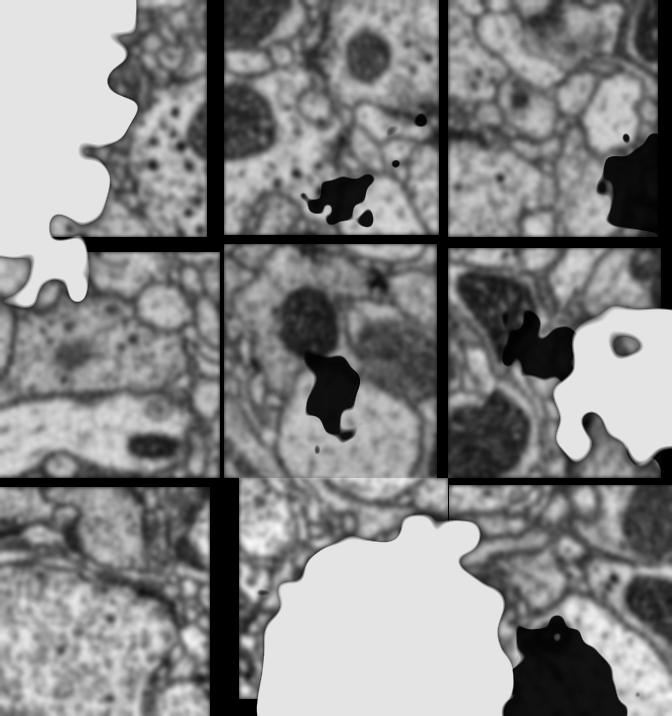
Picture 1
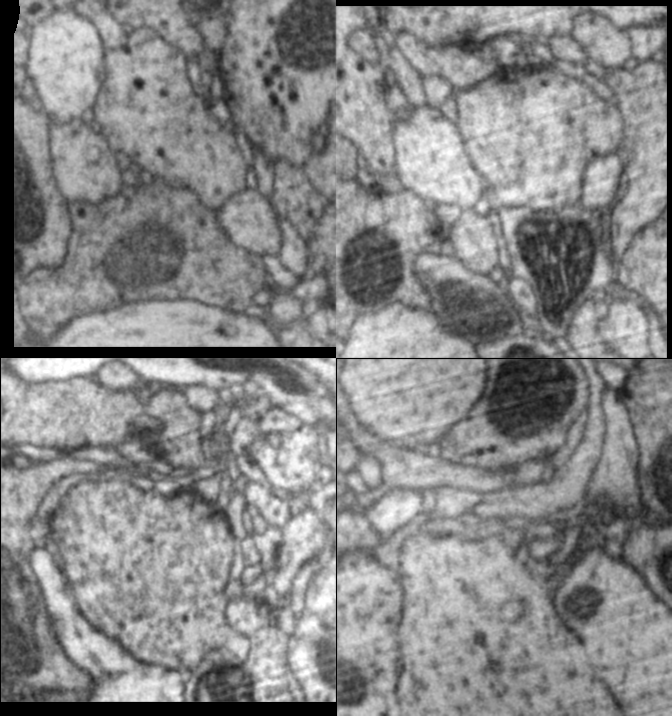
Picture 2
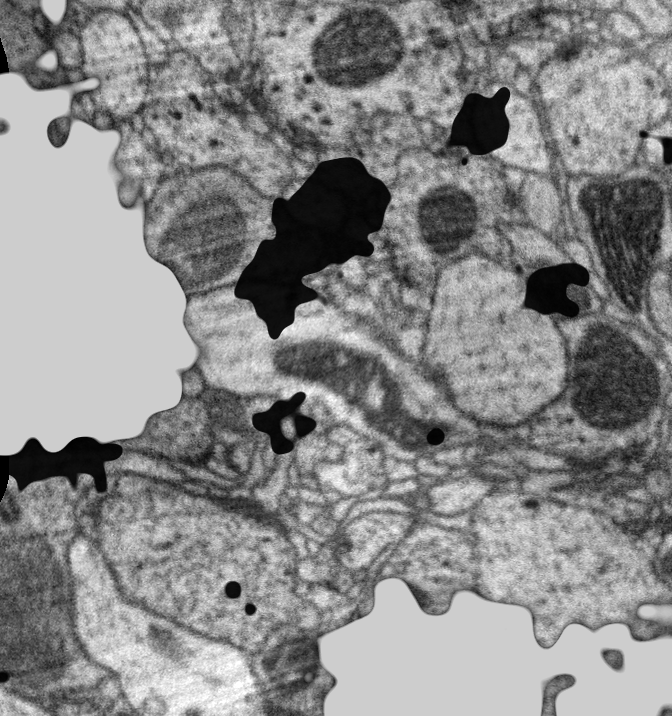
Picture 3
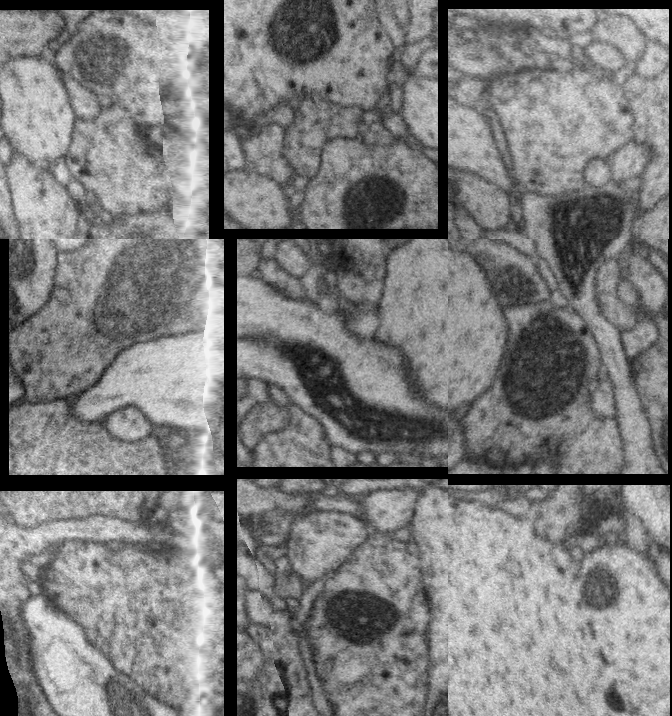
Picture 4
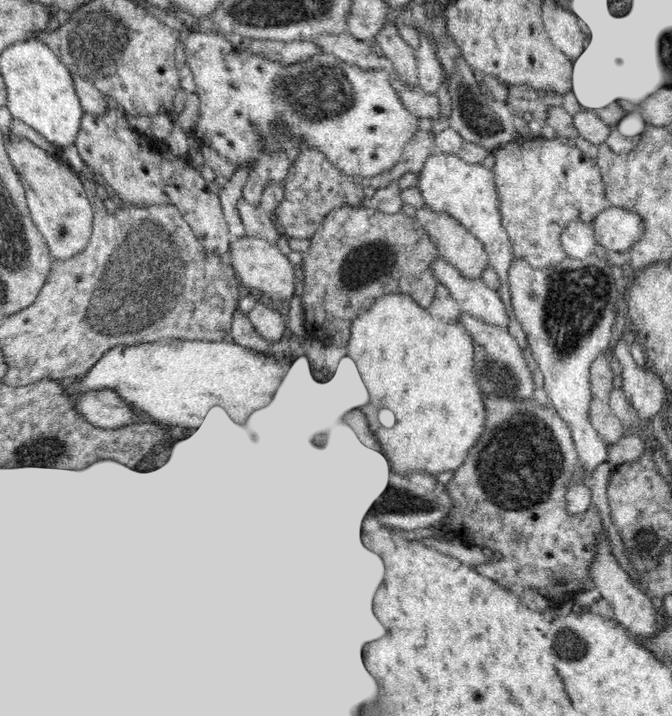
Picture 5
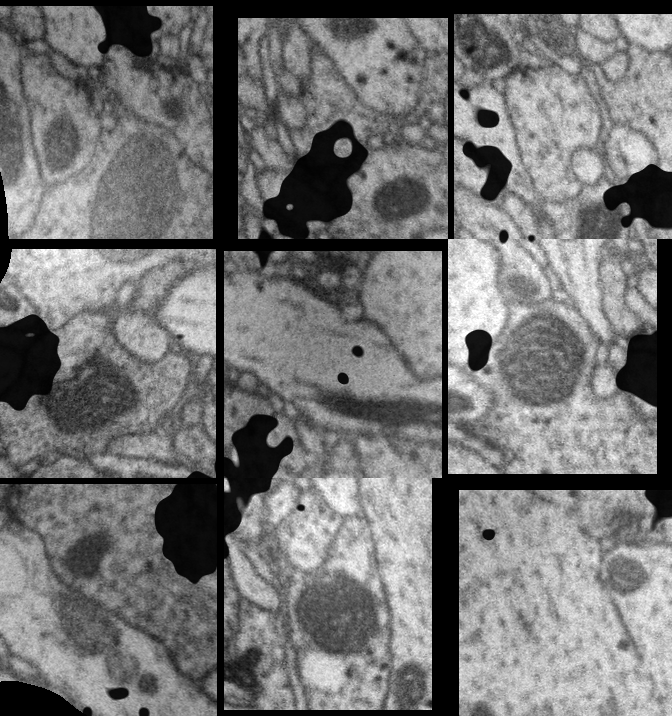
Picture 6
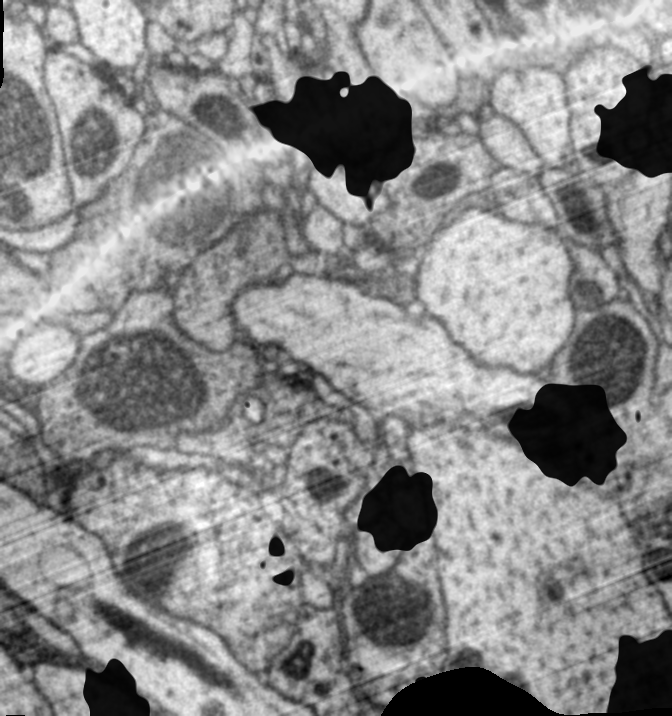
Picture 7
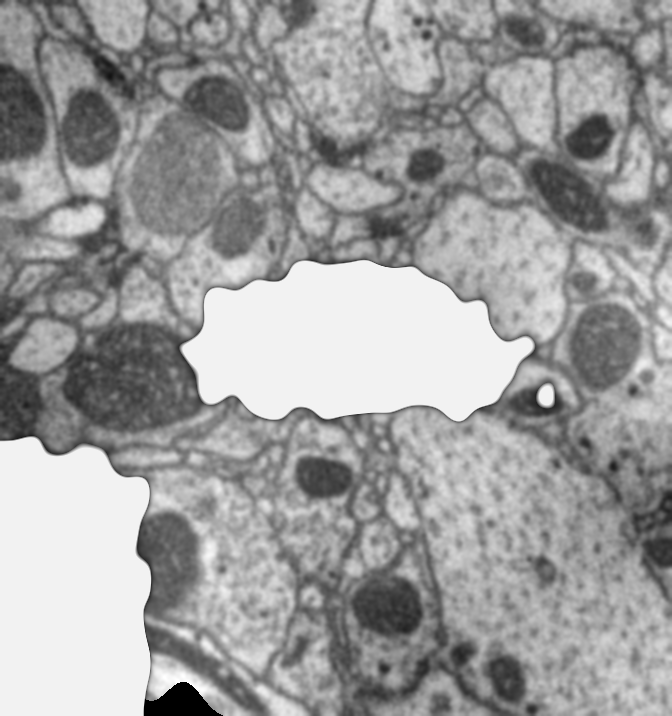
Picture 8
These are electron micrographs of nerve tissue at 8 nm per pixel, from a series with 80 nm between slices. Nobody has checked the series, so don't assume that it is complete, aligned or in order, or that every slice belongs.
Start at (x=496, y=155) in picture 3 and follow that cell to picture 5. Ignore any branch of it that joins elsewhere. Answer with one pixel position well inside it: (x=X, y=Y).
(x=451, y=187)

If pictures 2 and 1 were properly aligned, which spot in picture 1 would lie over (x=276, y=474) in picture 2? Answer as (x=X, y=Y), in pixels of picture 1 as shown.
(x=253, y=542)

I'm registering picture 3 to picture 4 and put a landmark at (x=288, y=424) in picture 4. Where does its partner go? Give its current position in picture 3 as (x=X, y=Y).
(x=342, y=451)

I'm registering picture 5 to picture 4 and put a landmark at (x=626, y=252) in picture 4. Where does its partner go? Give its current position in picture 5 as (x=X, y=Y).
(x=611, y=347)

